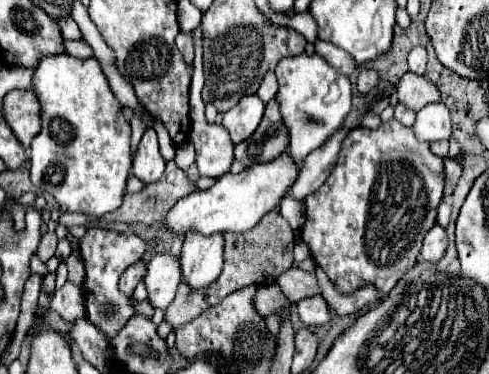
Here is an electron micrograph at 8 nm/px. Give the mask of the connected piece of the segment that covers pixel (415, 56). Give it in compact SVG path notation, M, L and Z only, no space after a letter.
M412 48L412 52L410 52L410 56L408 56L408 68L410 68L410 72L414 72L414 74L424 74L424 70L426 70L426 62L428 62L428 56L426 56L426 48Z

